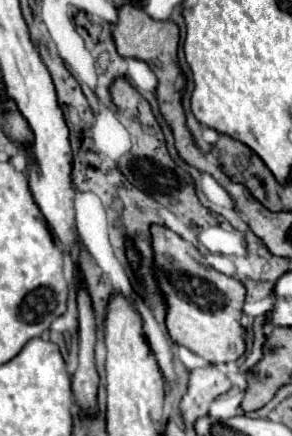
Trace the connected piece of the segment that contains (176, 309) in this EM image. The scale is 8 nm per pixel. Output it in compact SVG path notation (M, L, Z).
M151 226L151 248L153 248L153 266L159 290L165 298L167 314L165 324L173 342L189 348L211 364L235 362L245 352L243 326L241 326L241 308L245 300L243 284L233 278L217 272L199 250L183 240L179 234L167 226Z

